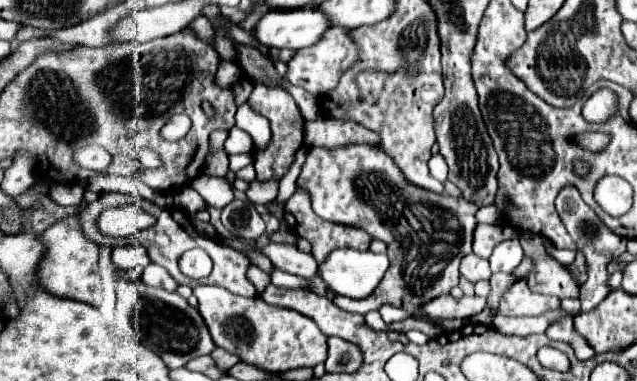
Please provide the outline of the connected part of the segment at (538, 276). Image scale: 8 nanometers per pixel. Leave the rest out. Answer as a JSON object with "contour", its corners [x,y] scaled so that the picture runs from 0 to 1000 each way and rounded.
{"contour":[[[819,612],[816,622],[823,667],[838,685],[832,717],[826,722],[829,753],[838,769],[854,769],[854,774],[873,774],[879,785],[889,780],[907,780],[907,748],[892,717],[885,696],[860,675],[851,627],[845,617],[826,617]]]}

